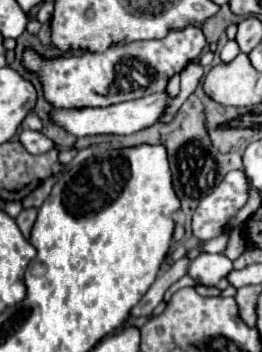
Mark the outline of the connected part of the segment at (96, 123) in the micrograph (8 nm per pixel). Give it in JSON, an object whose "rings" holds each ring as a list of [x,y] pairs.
{"rings":[[[153,93],[141,99],[125,101],[125,103],[115,103],[109,107],[83,107],[83,109],[53,109],[49,113],[51,121],[59,127],[63,127],[67,133],[75,137],[85,137],[85,135],[131,135],[135,131],[141,131],[153,123],[157,123],[157,117],[165,111],[169,103],[167,93]]]}

